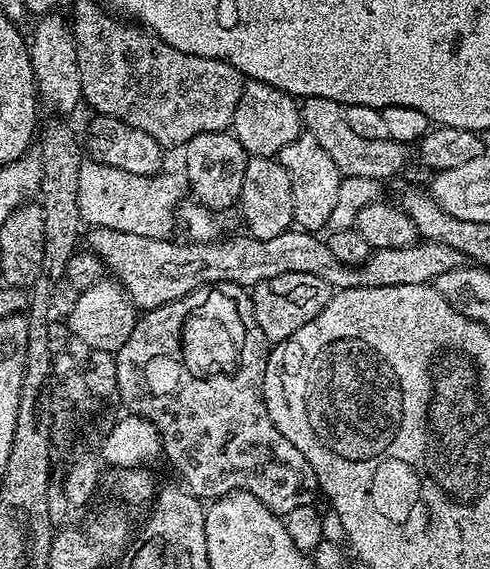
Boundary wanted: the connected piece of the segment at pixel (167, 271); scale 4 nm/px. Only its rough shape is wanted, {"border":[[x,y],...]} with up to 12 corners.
{"border":[[296,226],[175,244],[92,228],[140,310],[205,286],[314,274],[333,290],[432,284],[466,258],[421,239],[363,264]]}

